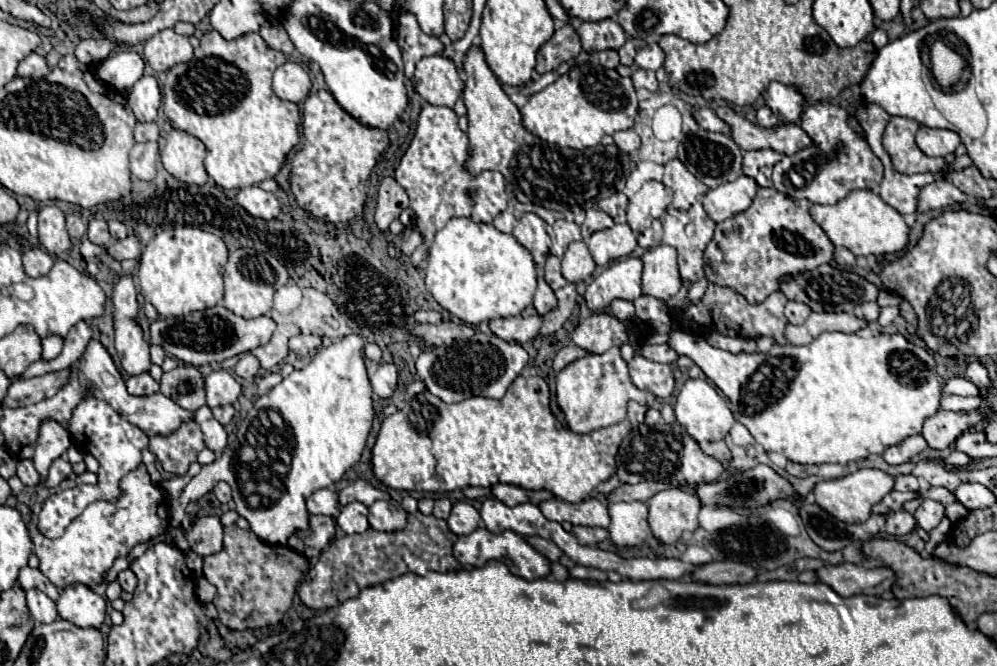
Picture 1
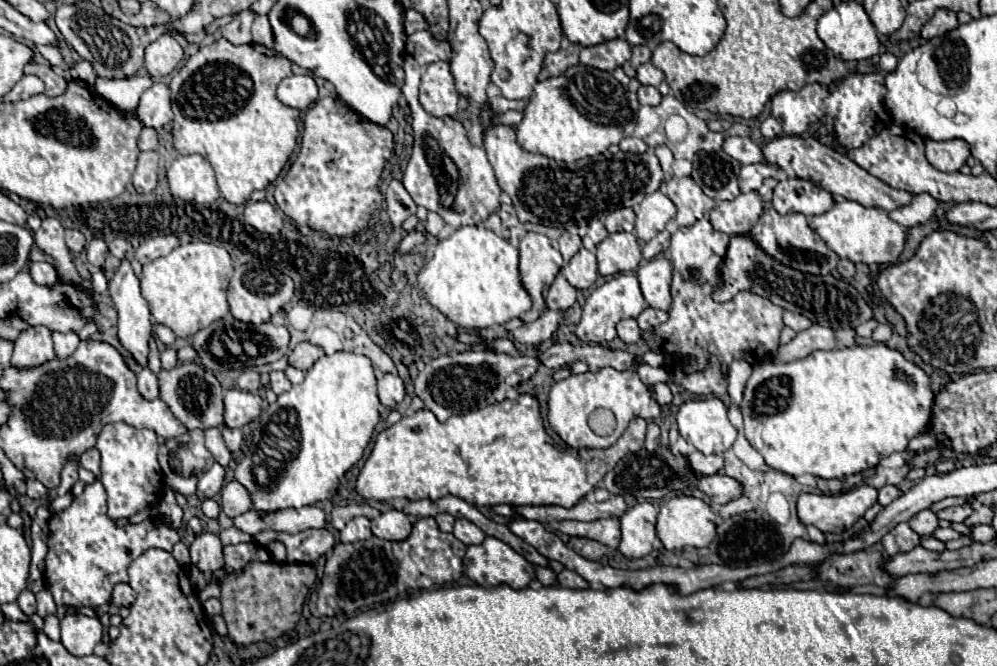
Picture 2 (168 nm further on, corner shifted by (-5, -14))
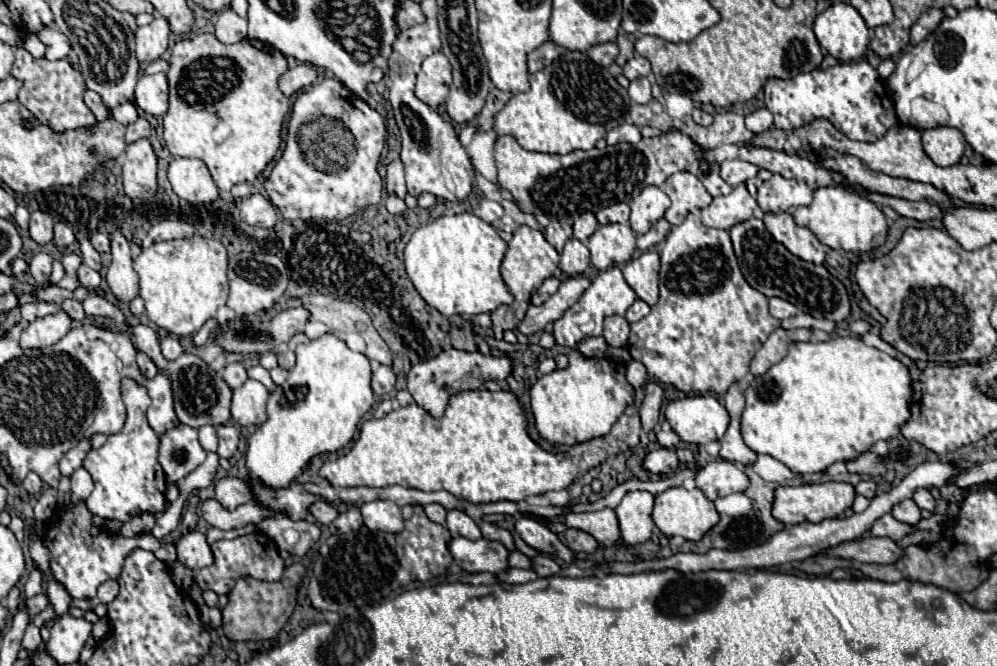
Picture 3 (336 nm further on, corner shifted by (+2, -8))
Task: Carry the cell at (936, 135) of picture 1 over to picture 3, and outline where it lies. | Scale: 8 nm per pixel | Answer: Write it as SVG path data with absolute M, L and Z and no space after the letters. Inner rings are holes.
M935 127L923 131L923 149L941 167L957 165L965 151L965 137L953 127Z

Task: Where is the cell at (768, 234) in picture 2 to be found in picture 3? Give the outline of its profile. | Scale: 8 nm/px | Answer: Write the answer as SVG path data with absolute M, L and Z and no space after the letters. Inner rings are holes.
M767 213L763 221L769 233L773 233L773 237L781 241L793 255L817 265L825 261L825 245L819 243L819 239L809 229L795 225L789 213L781 213L781 215Z

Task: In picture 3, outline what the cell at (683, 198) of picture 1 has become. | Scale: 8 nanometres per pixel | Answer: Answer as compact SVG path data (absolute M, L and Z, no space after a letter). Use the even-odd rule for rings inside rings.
M687 171L675 173L665 181L665 193L671 199L671 207L665 213L665 219L671 225L679 225L685 221L691 209L703 209L711 203L711 195L703 187L703 183Z

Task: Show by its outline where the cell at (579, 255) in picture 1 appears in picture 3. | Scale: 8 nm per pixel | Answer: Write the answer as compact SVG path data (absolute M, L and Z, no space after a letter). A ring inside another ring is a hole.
M571 237L563 251L561 251L561 261L559 261L559 269L569 275L569 277L575 277L575 275L581 275L585 269L589 267L589 249L575 237Z

